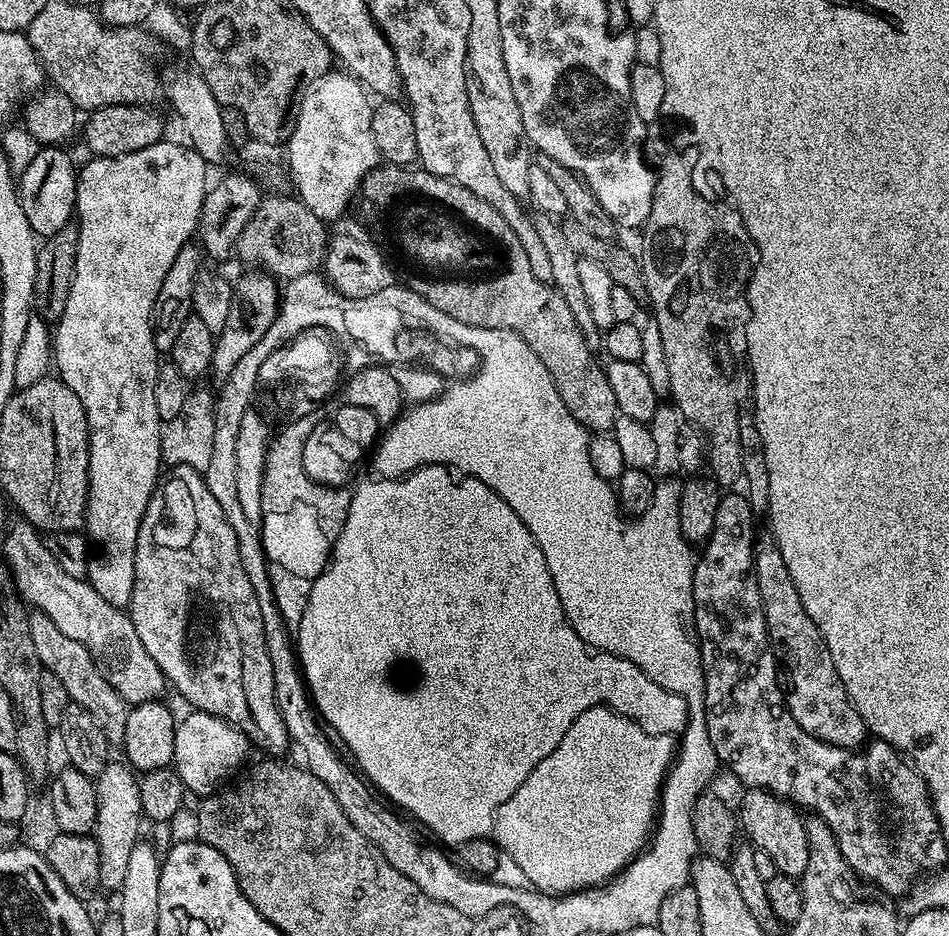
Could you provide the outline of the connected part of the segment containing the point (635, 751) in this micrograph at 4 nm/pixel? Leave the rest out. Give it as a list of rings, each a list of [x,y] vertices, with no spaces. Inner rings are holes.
[[[601,706],[586,710],[582,714],[578,714],[578,718],[574,718],[574,726],[570,726],[570,730],[566,730],[562,744],[559,744],[550,754],[546,754],[546,758],[542,758],[542,762],[538,762],[538,766],[534,766],[534,770],[530,770],[530,778],[526,778],[526,782],[522,782],[522,786],[518,786],[518,790],[514,790],[514,794],[510,798],[506,798],[506,802],[502,802],[502,806],[496,811],[491,839],[496,841],[496,845],[499,846],[504,856],[514,858],[514,862],[518,862],[518,866],[526,873],[526,878],[530,878],[532,888],[537,892],[571,894],[603,885],[613,879],[621,870],[627,869],[641,849],[645,847],[658,816],[660,790],[664,786],[664,778],[668,774],[668,769],[672,767],[677,752],[678,744],[673,737],[646,734],[646,730],[642,730],[642,726],[638,726],[635,720],[618,714],[613,708]]]

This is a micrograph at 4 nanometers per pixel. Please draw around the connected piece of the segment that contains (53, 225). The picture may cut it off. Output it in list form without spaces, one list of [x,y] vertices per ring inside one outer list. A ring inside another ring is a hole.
[[[60,146],[41,147],[34,162],[30,162],[30,166],[26,166],[26,170],[18,176],[22,214],[26,214],[26,222],[30,222],[33,232],[40,238],[58,234],[62,226],[74,220],[78,164],[72,161],[70,153],[62,149]]]

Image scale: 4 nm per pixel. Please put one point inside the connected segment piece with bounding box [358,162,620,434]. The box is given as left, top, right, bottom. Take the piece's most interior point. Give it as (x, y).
(516, 300)

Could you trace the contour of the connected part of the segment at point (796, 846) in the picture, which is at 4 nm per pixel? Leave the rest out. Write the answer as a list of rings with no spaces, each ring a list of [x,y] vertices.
[[[753,788],[743,793],[744,801],[738,807],[738,824],[753,848],[770,854],[779,875],[798,878],[810,862],[810,846],[806,838],[805,817],[796,805],[783,796],[765,792],[763,788]]]

